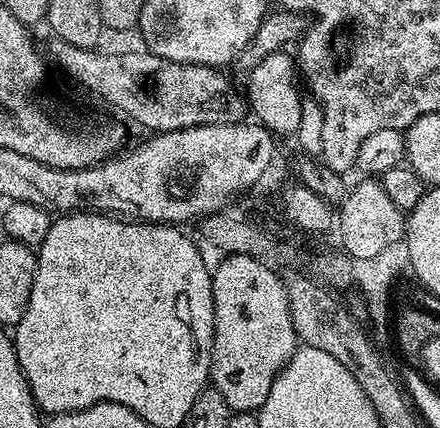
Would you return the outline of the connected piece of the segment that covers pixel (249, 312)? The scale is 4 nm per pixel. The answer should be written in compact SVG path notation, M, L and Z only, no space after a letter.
M249 256L223 257L220 265L212 272L212 297L214 298L214 318L216 333L212 339L211 387L226 398L232 412L256 412L266 402L270 386L274 386L276 376L290 362L298 347L294 322L291 318L288 289L283 279L272 273L273 269L260 260Z

